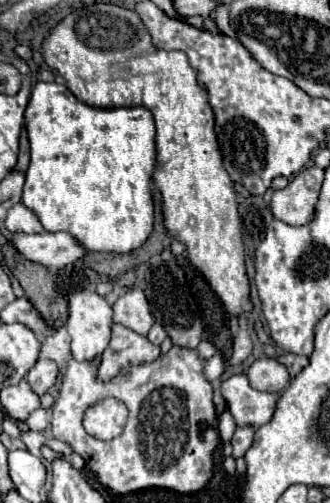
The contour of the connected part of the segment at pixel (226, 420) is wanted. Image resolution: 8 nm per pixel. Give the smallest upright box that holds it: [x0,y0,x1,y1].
[218,409,236,443]

